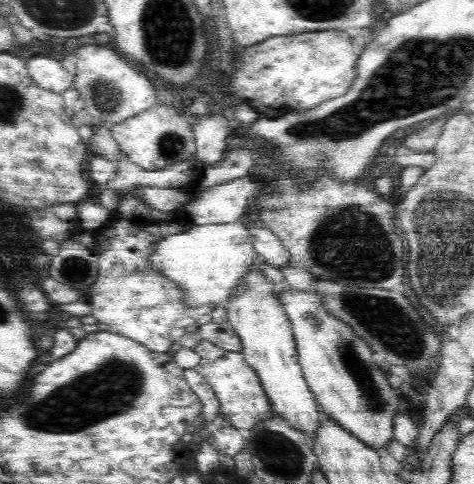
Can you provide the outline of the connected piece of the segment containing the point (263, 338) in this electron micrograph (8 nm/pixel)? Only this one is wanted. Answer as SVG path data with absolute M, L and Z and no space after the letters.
M258 265L251 269L251 273L243 279L243 285L237 287L235 295L231 295L229 303L224 306L227 321L241 338L245 362L256 371L274 415L282 417L289 427L314 439L323 413L299 366L292 323L275 294L275 284L258 271Z

